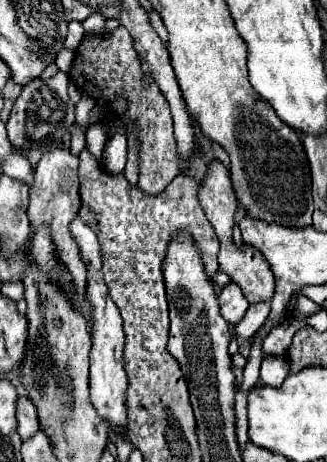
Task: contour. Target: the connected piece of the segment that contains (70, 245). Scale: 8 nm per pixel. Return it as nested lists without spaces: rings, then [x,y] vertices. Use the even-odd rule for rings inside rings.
[[[55,147],[55,149],[49,149],[47,153],[43,153],[43,157],[35,169],[35,189],[29,191],[29,197],[31,197],[31,205],[29,205],[31,223],[33,225],[41,225],[41,223],[49,225],[51,237],[59,249],[59,257],[63,257],[63,263],[67,265],[67,269],[71,269],[71,277],[75,277],[75,285],[79,285],[79,289],[83,289],[83,285],[87,283],[87,267],[81,261],[79,245],[71,237],[71,229],[69,229],[71,221],[77,217],[77,211],[79,211],[77,157],[69,149],[63,149],[63,147]]]

